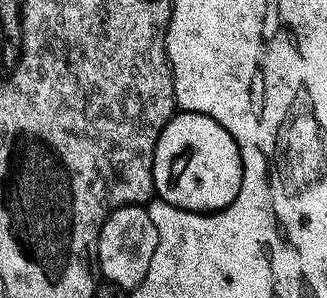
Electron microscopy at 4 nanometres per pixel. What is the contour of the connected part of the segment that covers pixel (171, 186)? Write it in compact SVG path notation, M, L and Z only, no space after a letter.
M178 112L163 131L155 151L156 196L188 213L219 213L239 199L243 187L243 159L235 139L215 119Z

